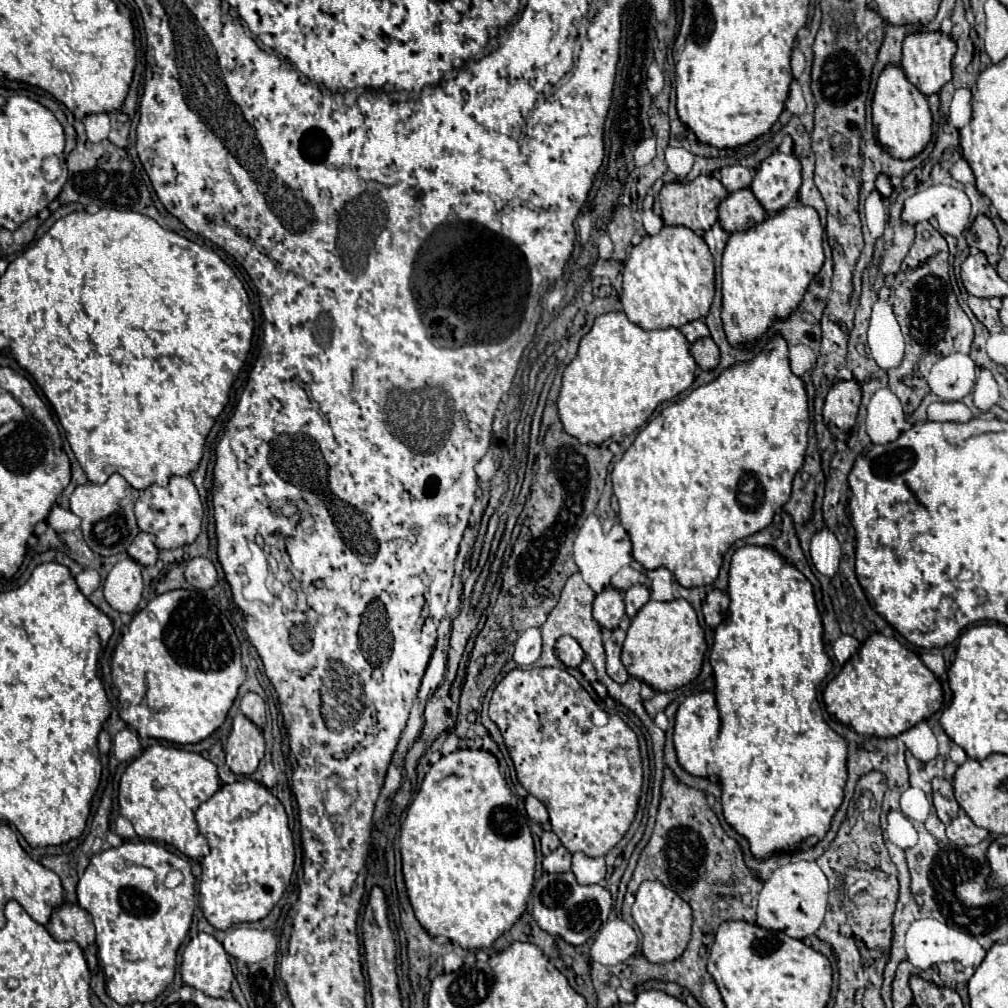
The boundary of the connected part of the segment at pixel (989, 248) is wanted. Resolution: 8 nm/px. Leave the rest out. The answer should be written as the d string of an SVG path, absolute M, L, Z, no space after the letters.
M979 214L975 218L975 222L971 224L971 228L967 230L967 244L971 248L981 250L991 266L997 266L999 262L999 234L997 228L993 226L993 222L985 216Z

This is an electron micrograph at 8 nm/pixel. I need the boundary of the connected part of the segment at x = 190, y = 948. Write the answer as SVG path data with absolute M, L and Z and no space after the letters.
M197 934L185 948L181 960L183 982L211 998L223 998L231 990L233 970L221 942L211 934Z

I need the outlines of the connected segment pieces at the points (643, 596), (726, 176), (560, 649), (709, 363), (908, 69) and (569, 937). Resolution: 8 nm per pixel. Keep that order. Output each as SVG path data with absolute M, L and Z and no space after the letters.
M635 584L629 590L625 590L625 606L627 606L627 616L633 618L633 612L637 612L637 608L641 608L641 604L645 604L645 600L649 600L649 588L643 584Z
M723 166L719 170L719 180L723 182L723 186L727 188L727 192L735 192L735 190L741 190L741 188L747 188L753 180L751 172L745 168L745 166Z
M561 636L557 640L555 654L565 666L573 666L575 668L575 666L579 666L583 662L583 650L577 644L577 640L573 640L571 636Z
M711 336L699 338L691 344L691 352L701 370L713 370L719 364L719 348Z
M943 32L911 34L903 42L901 68L903 68L905 76L907 76L907 80L913 86L917 86L919 92L923 92L925 96L931 96L931 94L937 94L943 88L943 84L947 84L951 80L951 58L953 58L955 50L957 50L957 46Z
M563 872L563 874L543 874L541 880L533 886L531 892L533 898L533 918L539 924L541 930L561 936L565 942L573 946L585 944L607 920L611 912L611 894L599 884L591 886L581 886L575 880L573 872Z

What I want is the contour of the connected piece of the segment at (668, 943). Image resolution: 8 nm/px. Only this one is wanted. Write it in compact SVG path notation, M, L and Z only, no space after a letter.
M653 880L639 886L633 904L633 920L643 932L641 950L649 962L673 962L685 952L685 946L691 938L691 906L665 884Z

